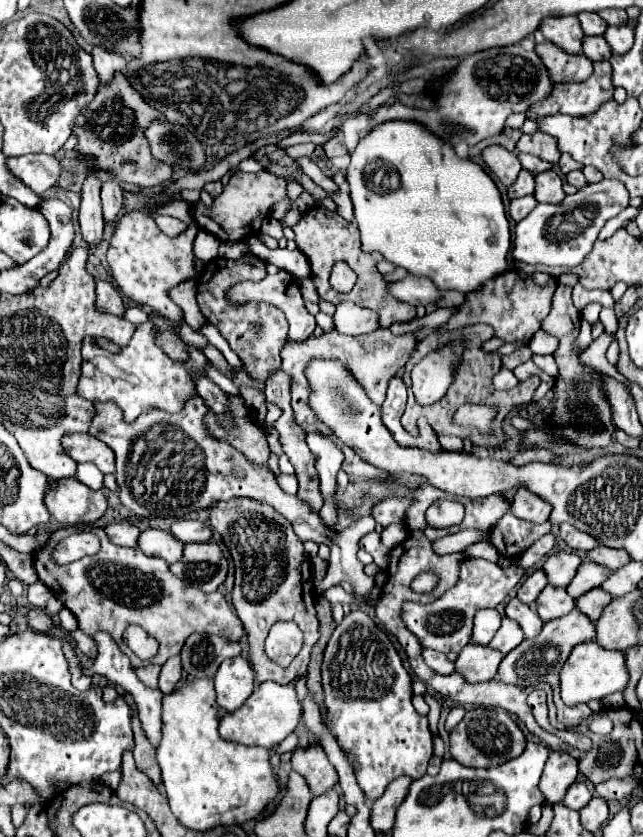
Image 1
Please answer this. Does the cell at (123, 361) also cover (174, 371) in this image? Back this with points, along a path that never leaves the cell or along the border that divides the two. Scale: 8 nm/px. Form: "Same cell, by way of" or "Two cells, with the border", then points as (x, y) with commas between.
Same cell, by way of (148, 368)

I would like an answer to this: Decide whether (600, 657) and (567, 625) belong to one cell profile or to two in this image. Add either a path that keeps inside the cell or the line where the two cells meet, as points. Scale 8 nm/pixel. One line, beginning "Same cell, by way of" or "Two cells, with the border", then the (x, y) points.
Two cells, with the border (588, 703), (578, 704), (574, 707), (566, 706), (561, 699), (561, 682), (559, 677), (566, 660), (568, 660), (572, 650), (578, 644), (596, 641)

